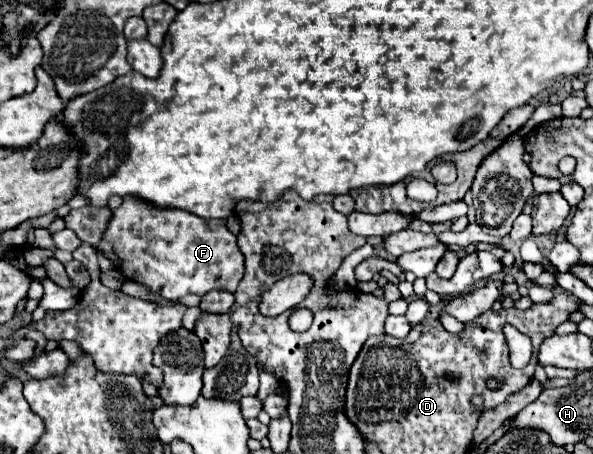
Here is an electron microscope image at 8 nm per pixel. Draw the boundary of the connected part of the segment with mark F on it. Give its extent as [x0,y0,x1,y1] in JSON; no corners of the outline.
[98,196,244,300]

